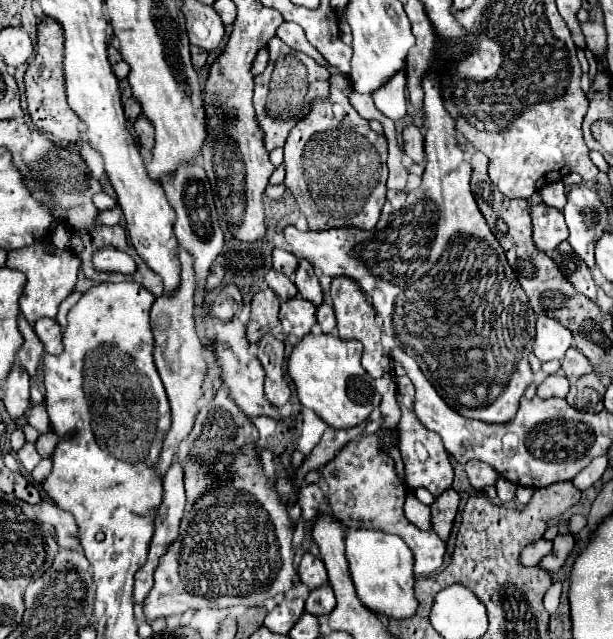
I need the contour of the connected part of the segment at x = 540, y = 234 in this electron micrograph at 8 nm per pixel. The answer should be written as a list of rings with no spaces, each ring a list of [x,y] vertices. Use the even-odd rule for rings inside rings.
[[[547,204],[531,206],[533,218],[533,242],[541,252],[551,252],[567,238],[567,226],[563,212]]]

